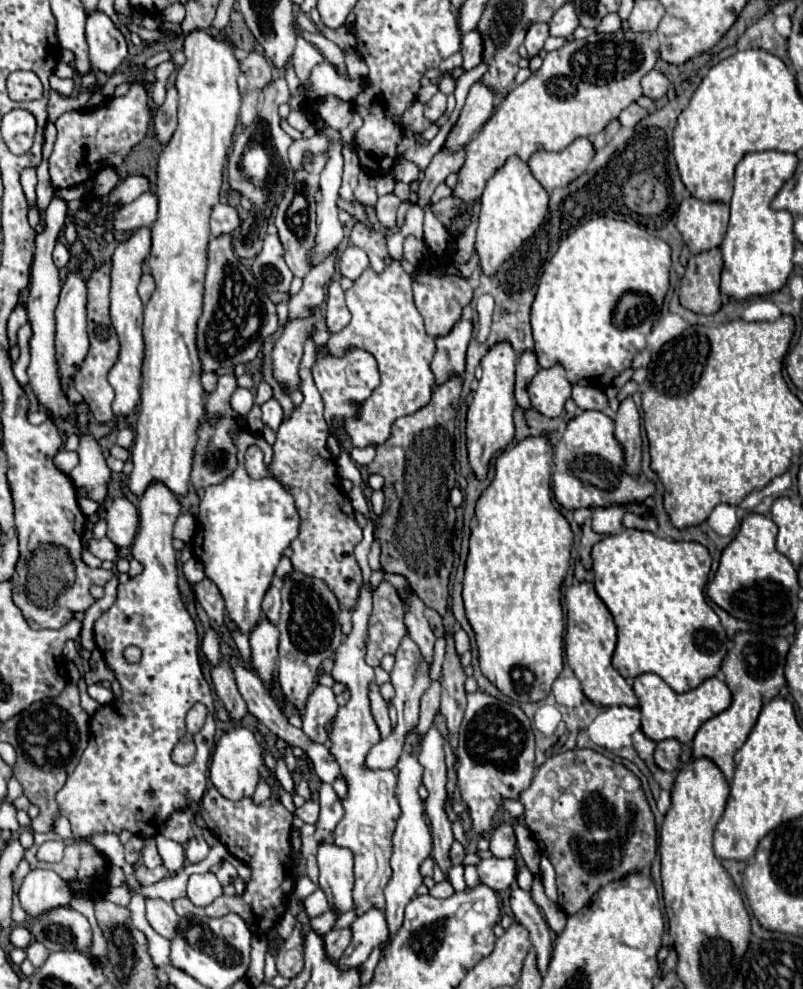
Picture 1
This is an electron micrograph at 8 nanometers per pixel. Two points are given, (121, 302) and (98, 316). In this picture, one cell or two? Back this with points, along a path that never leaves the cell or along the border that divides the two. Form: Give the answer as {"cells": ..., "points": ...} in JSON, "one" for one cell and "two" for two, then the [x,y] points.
{"cells":"two","points":[[110,265],[111,290],[109,297],[111,304],[109,315],[112,326],[119,338],[118,359],[108,372],[107,377],[114,394]]}

